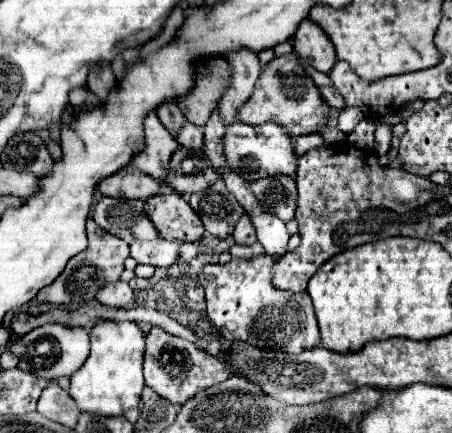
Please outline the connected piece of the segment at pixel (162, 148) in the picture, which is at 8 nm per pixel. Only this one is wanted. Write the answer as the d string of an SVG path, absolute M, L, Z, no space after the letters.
M150 111L144 119L144 149L134 153L132 163L140 171L144 171L146 175L152 175L162 183L164 167L168 167L168 159L176 149L178 149L176 139L164 129L156 113Z

